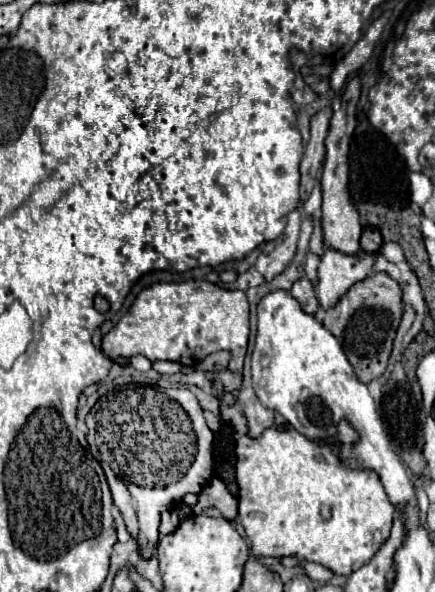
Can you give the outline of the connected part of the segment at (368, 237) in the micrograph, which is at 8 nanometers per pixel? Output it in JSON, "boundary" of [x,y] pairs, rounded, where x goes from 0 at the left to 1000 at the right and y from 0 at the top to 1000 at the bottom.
{"boundary":[[[841,383],[828,404],[828,414],[841,427],[869,427],[878,417],[878,397],[864,383]]]}

